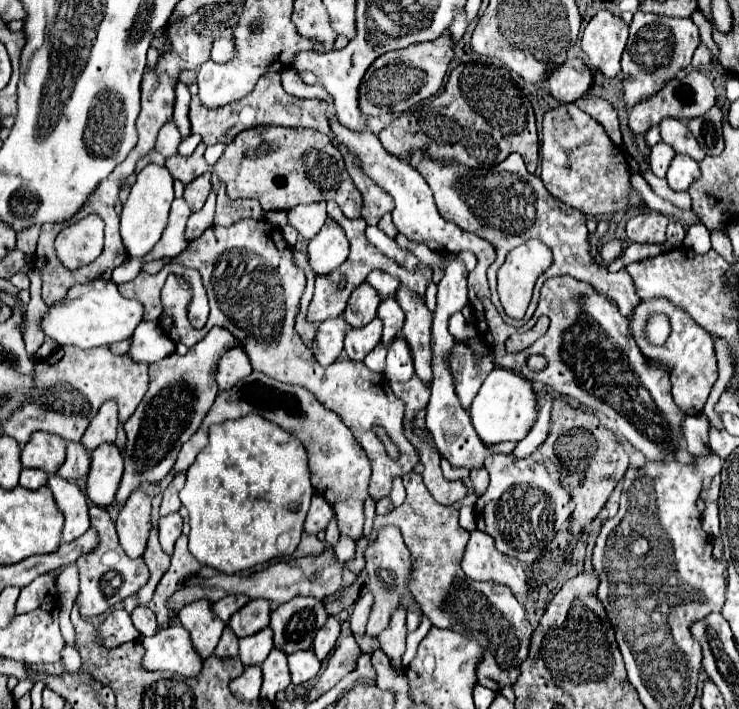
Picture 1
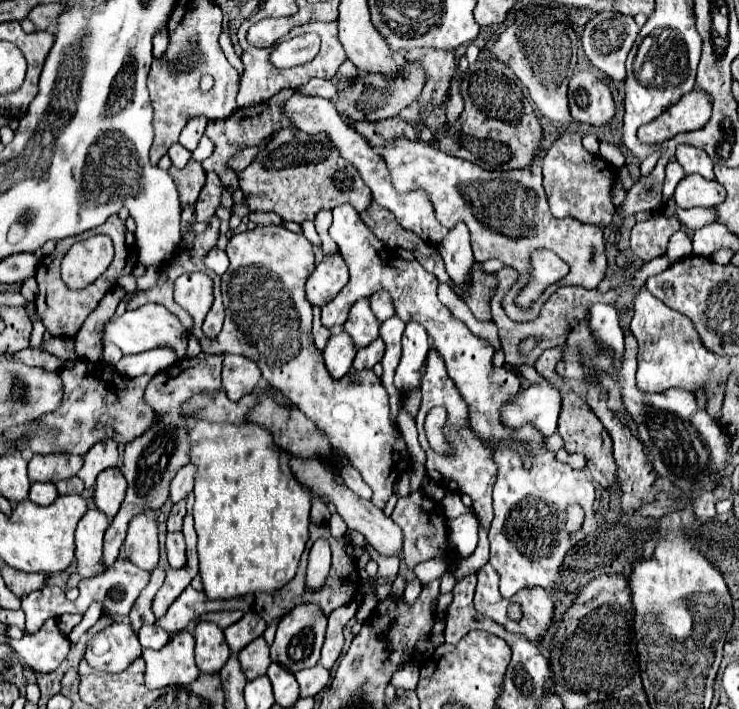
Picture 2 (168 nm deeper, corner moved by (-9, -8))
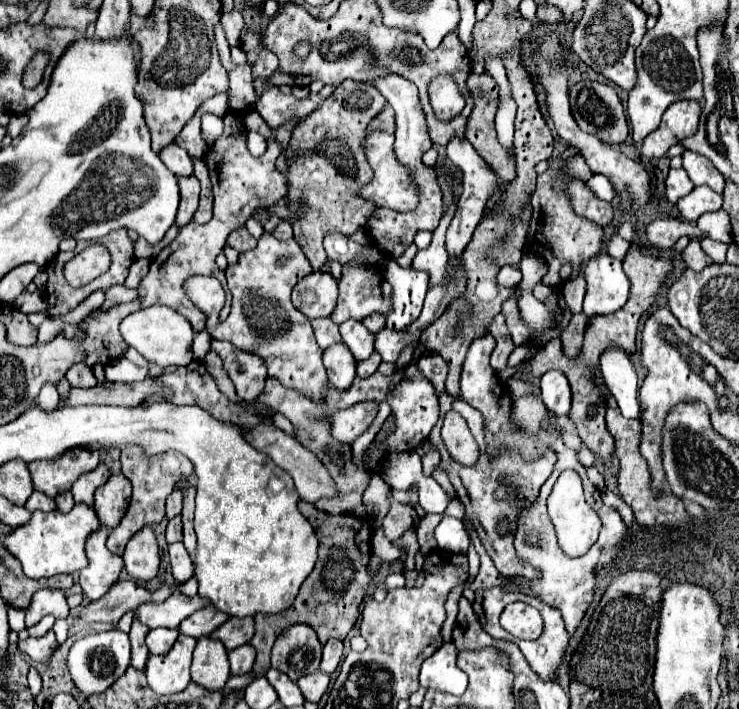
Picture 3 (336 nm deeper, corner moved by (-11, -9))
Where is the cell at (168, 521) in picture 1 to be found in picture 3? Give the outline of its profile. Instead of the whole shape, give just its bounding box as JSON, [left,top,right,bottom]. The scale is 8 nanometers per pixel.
[168,542,194,582]

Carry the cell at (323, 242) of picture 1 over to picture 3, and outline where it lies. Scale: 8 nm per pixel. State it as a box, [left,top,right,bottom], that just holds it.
[292,270,338,318]

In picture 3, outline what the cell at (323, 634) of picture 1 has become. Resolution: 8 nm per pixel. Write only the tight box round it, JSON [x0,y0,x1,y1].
[320,638,342,674]

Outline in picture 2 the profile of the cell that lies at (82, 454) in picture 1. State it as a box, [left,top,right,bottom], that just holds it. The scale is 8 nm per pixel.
[56,477,84,495]

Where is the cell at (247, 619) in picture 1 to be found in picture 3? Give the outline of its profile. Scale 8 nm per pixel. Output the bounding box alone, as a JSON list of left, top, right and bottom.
[212,616,254,650]

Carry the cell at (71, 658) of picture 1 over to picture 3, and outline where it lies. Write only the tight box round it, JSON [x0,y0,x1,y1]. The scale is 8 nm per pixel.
[80,526,124,600]

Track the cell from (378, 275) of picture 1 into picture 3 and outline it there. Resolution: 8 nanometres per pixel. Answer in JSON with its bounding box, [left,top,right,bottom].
[362,312,386,334]

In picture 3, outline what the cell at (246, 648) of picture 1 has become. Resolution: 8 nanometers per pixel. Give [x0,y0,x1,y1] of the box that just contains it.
[228,644,256,676]

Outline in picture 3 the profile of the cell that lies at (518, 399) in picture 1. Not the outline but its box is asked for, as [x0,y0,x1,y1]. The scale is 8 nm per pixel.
[540,370,570,418]

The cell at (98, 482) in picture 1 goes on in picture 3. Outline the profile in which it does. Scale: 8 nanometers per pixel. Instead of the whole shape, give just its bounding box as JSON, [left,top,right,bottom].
[94,474,132,528]

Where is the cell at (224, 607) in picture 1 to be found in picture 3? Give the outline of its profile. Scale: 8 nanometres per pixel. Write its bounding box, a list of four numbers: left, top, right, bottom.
[180,606,230,638]

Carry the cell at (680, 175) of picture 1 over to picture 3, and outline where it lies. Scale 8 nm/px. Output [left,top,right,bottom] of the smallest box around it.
[676,186,722,222]

